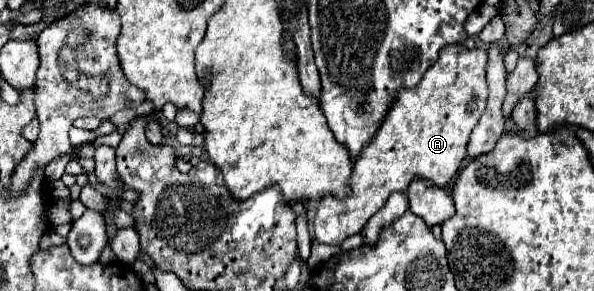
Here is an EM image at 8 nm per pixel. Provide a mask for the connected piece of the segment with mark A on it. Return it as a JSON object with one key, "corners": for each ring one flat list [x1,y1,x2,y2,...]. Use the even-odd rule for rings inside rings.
{"corners":[[447,45,441,49,437,63,429,67,429,71,423,75,421,83,413,89,407,89,399,93,399,97,393,103,393,109,389,109,389,115,383,119,383,125,379,127,377,135,369,143,369,147,363,149,361,157,353,165,353,173,349,179,351,193,345,199,337,199,333,195,323,197,313,221,315,239,325,245,341,247,341,243,361,233,365,223,371,215,375,215,381,205,385,205,387,197,393,191,405,191,413,177,429,179,437,187,445,187,455,173,461,167,461,161,467,157,467,143,473,127,477,125,481,113,487,105,487,83,485,83,485,69,487,69,487,53,483,49,467,49,463,45]]}

